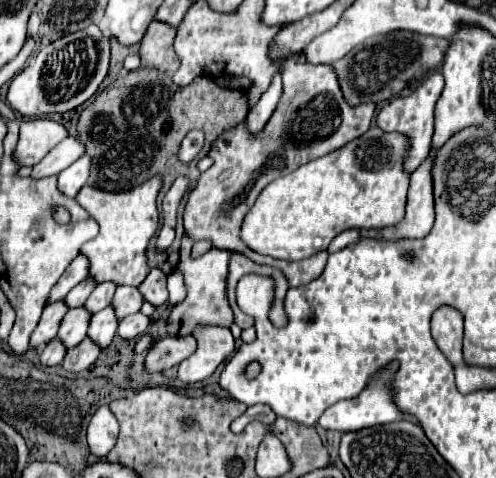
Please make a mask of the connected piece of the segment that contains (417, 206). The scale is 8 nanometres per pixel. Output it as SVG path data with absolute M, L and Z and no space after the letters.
M422 163L410 177L408 203L404 219L388 229L380 229L382 239L422 239L434 225L434 195L432 195L432 163Z

